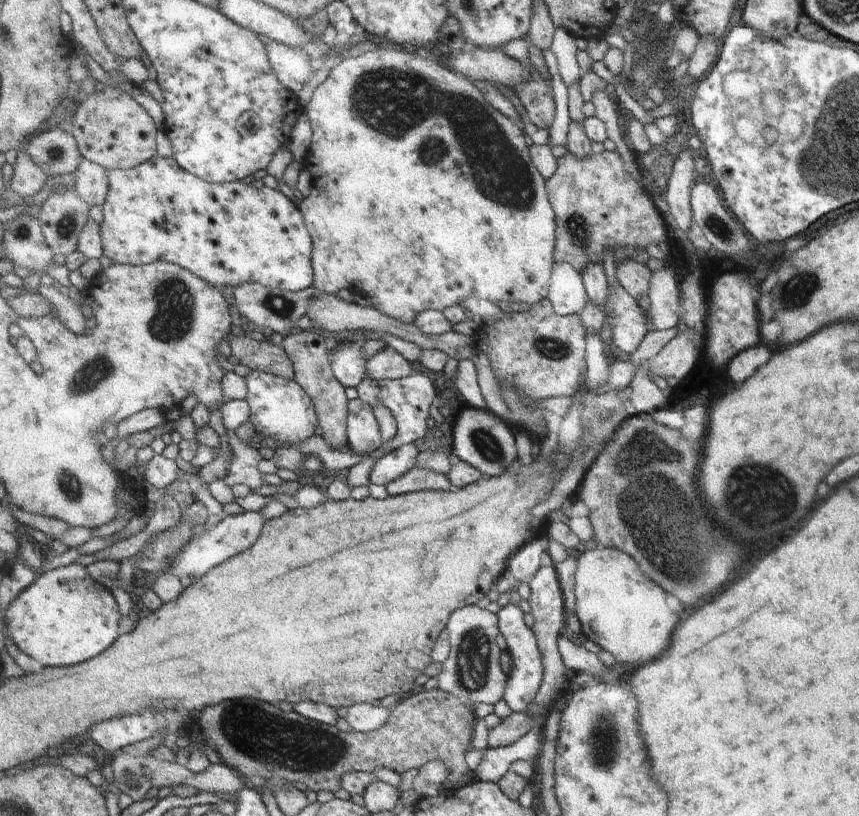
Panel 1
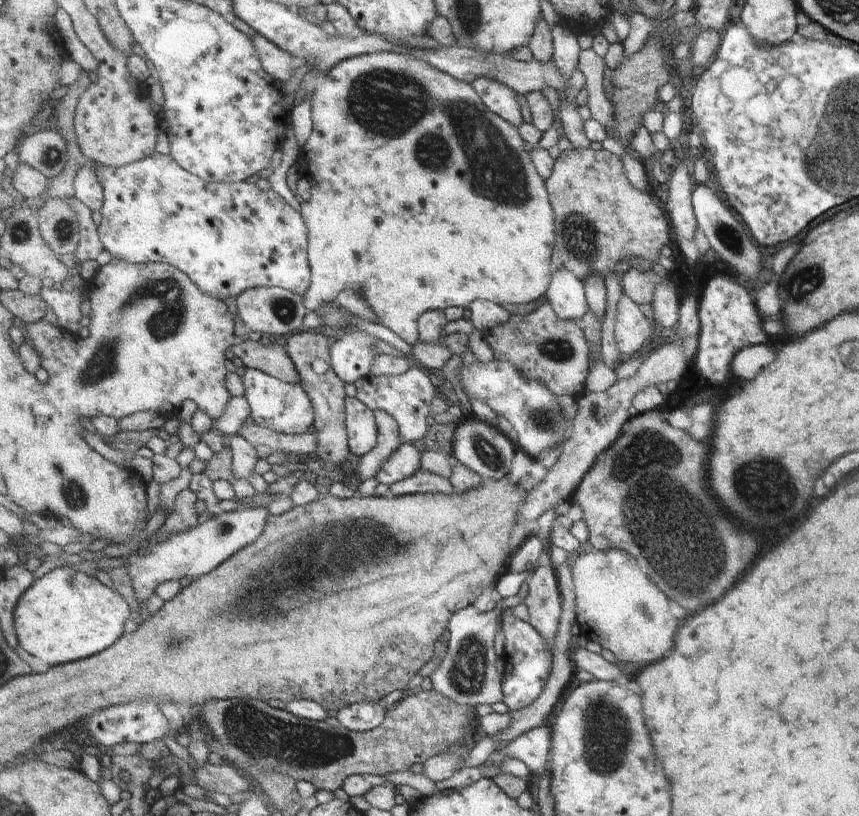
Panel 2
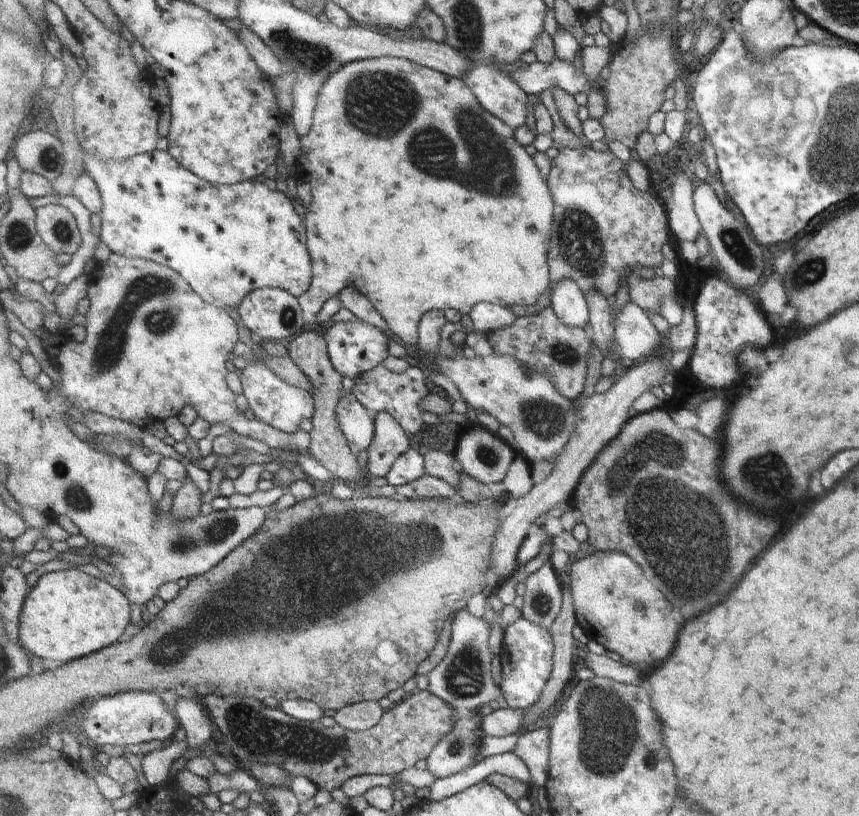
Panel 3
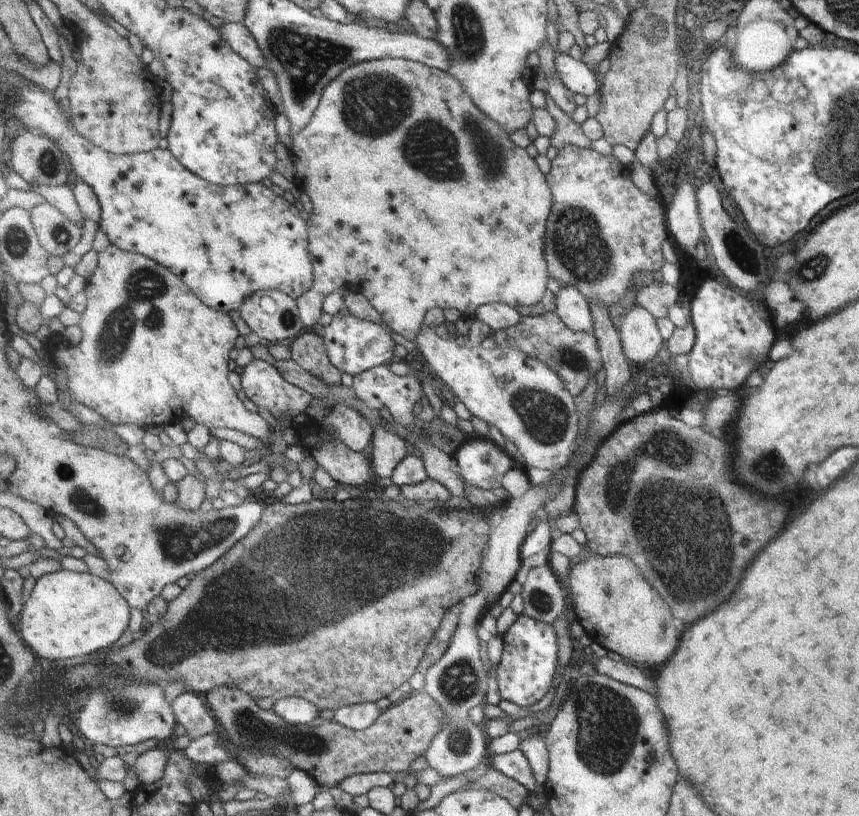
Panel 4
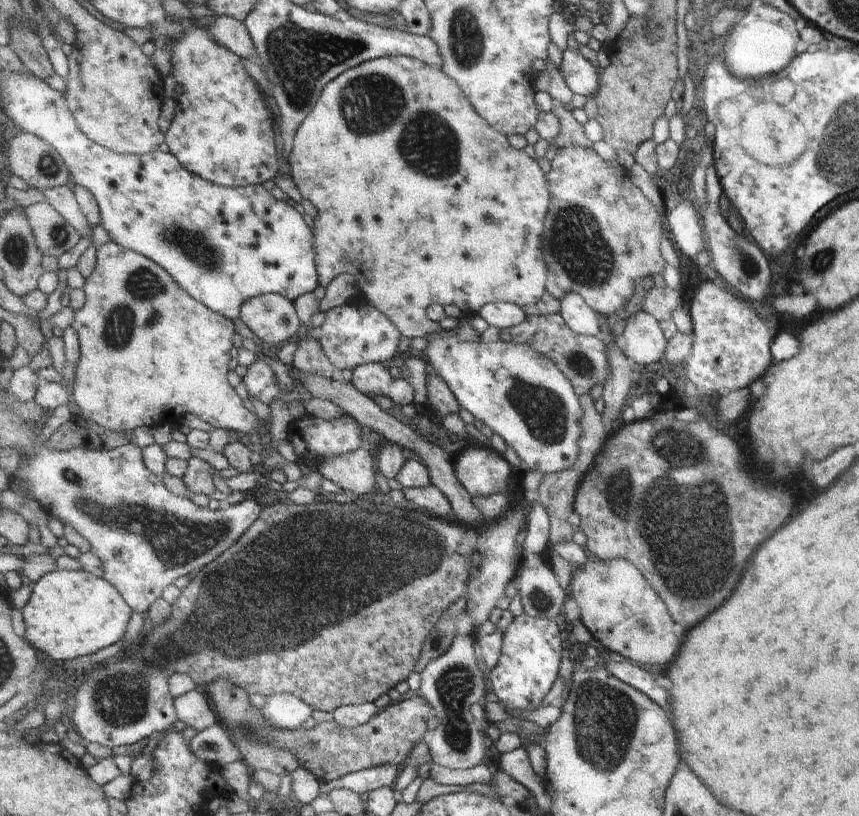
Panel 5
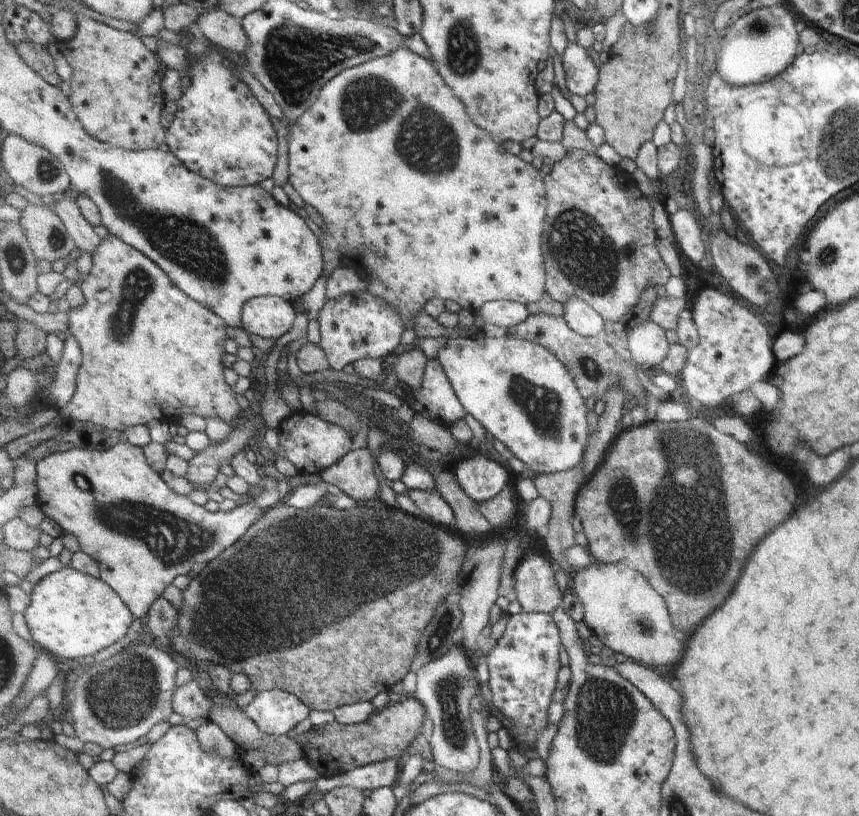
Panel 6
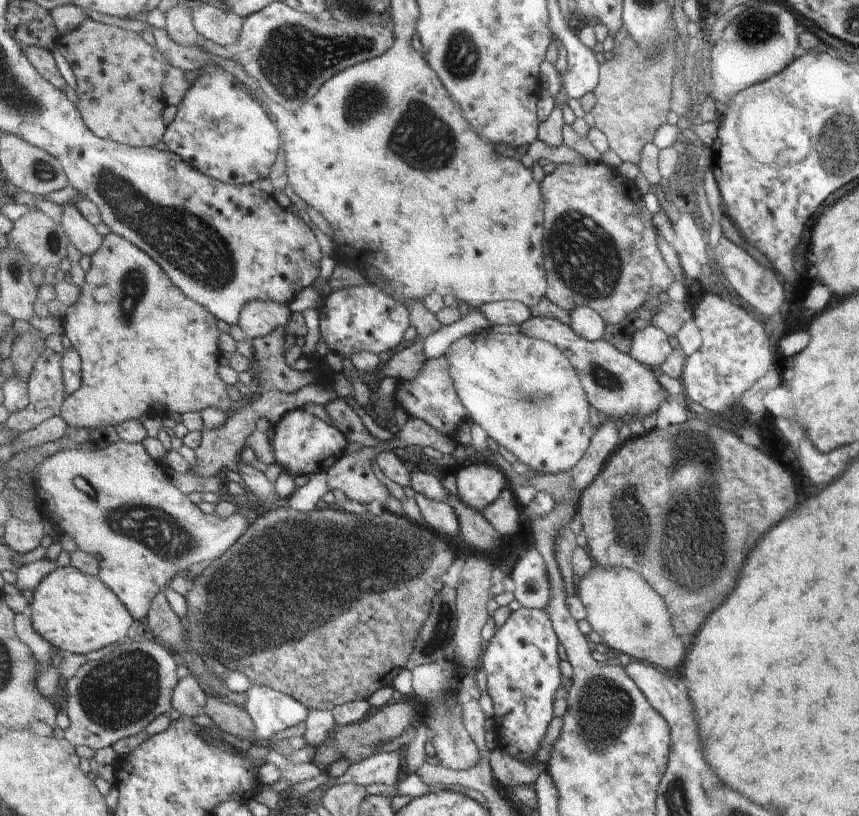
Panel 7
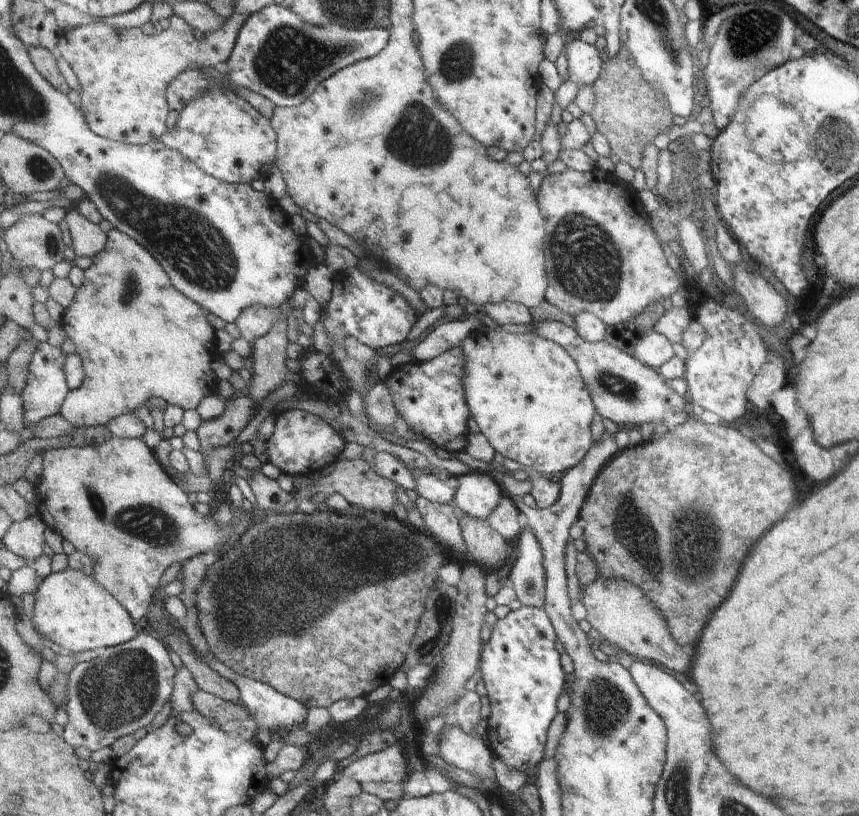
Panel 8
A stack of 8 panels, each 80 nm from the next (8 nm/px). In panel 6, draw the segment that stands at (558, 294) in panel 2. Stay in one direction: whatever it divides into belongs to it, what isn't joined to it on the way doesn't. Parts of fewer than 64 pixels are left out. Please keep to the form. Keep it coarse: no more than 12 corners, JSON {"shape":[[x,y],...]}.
{"shape":[[579,297],[564,318],[579,335],[602,338],[606,320]]}

